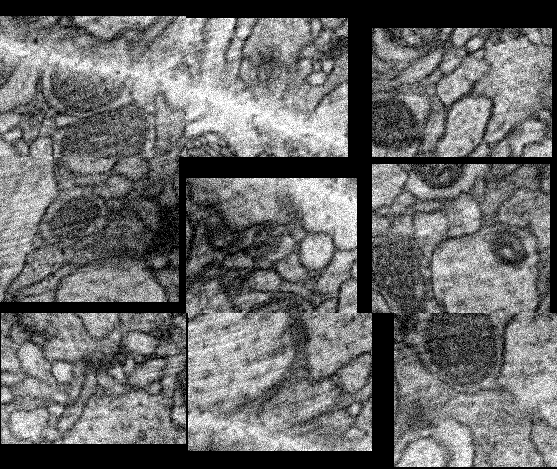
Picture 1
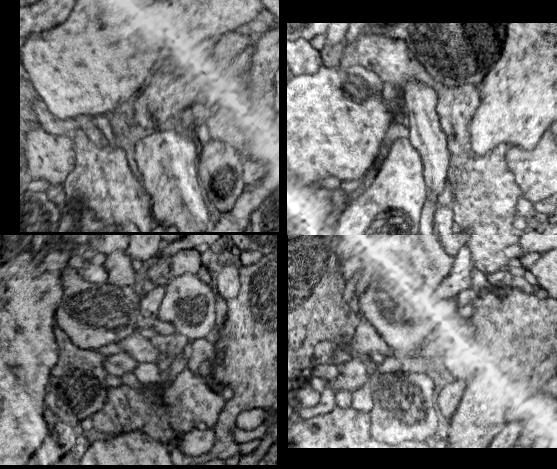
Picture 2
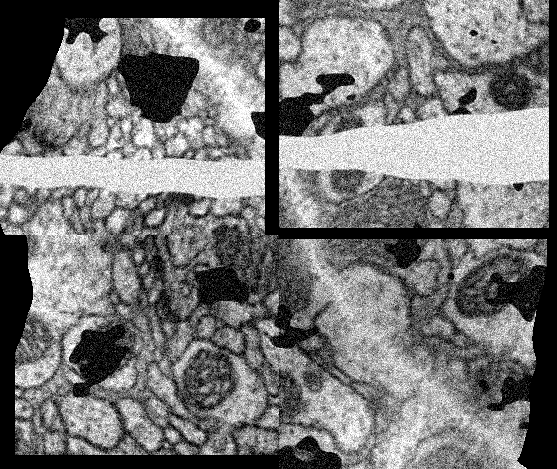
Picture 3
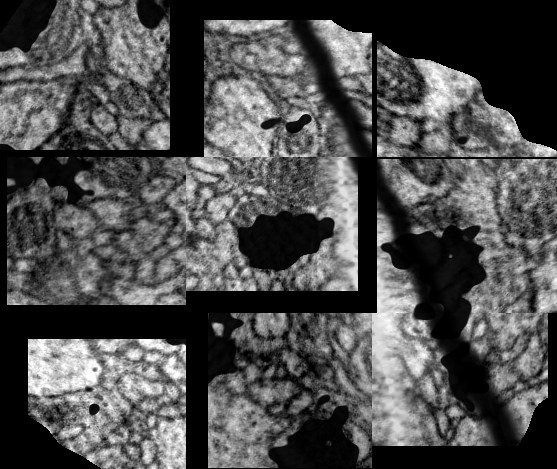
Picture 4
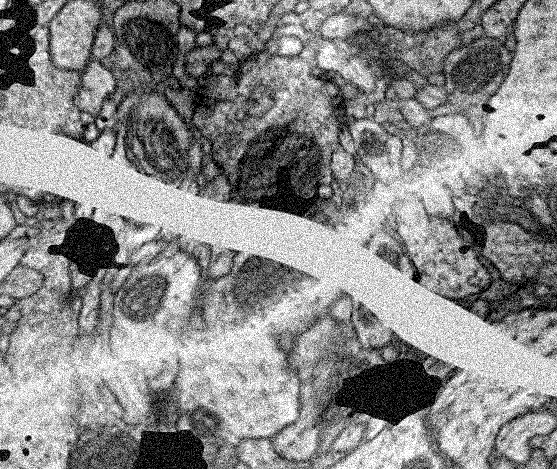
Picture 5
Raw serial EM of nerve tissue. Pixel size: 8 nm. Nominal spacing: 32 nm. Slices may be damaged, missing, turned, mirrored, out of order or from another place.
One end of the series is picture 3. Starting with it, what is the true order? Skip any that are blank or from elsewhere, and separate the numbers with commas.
3, 4, 1, 5, 2

